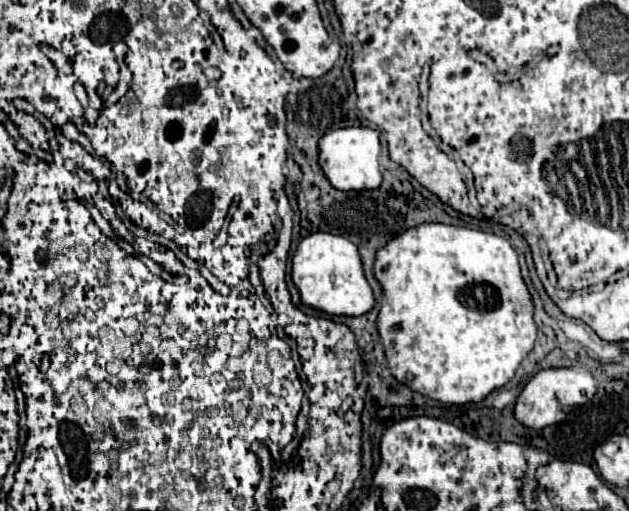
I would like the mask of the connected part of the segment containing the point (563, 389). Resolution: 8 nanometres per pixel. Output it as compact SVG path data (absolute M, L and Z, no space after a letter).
M549 368L537 372L523 388L515 404L515 418L529 428L545 428L563 422L571 408L587 404L597 394L597 380L591 372L575 368Z

